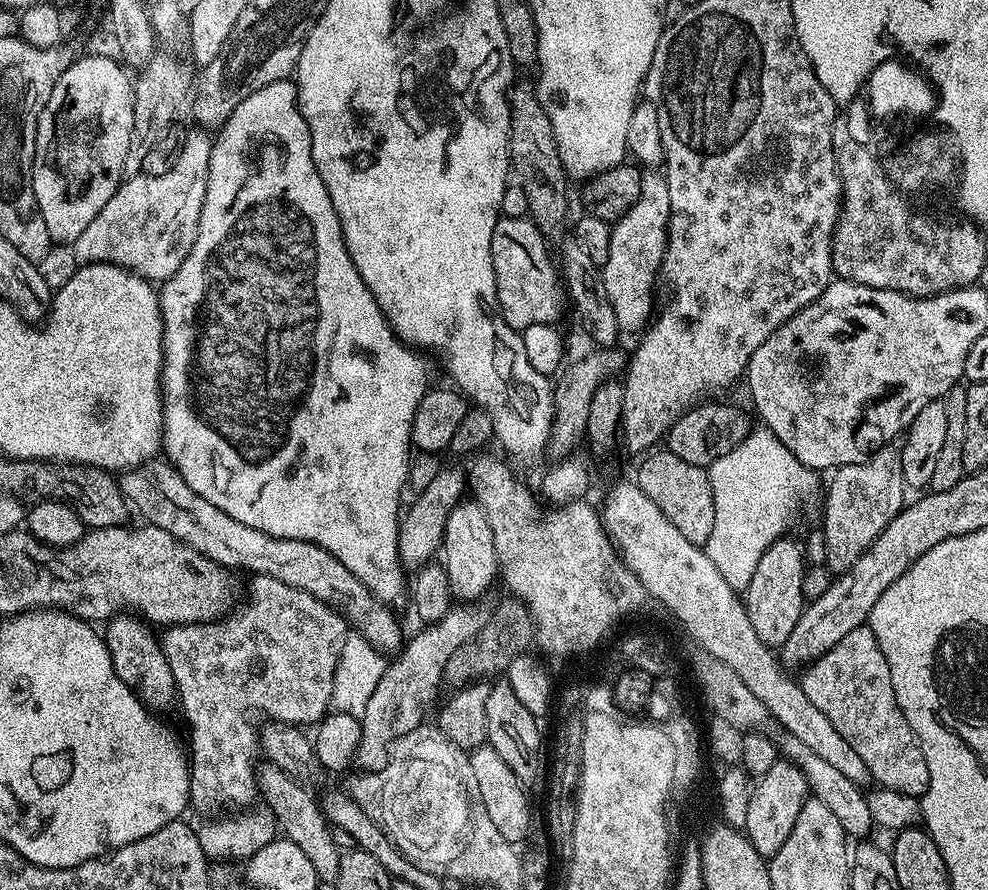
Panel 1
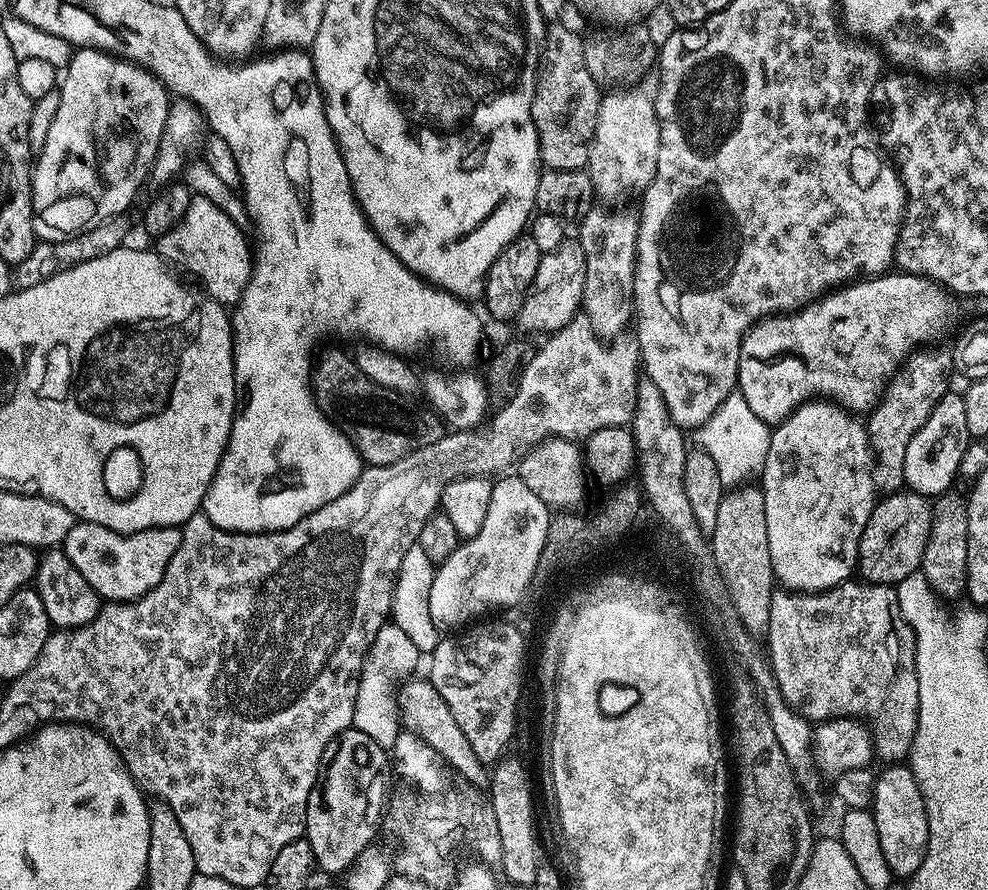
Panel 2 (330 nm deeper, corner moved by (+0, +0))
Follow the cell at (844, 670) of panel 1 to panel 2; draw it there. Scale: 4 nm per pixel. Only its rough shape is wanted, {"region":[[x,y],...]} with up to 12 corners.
{"region":[[895,587],[773,591],[766,656],[809,722],[900,762],[916,636]]}

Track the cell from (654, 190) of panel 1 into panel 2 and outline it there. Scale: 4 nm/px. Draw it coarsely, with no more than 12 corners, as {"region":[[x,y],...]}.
{"region":[[653,85],[601,99],[588,145],[597,197],[648,187],[658,166]]}

